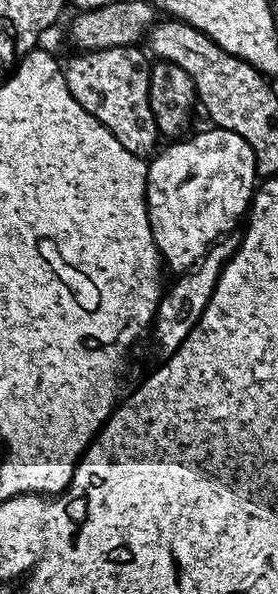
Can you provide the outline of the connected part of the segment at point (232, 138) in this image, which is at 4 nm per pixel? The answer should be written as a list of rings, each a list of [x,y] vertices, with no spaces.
[[[217,126],[208,127],[202,133],[194,132],[184,139],[174,140],[165,150],[148,162],[149,174],[145,184],[145,202],[149,208],[149,226],[155,239],[155,247],[161,252],[162,262],[180,275],[190,269],[205,256],[210,245],[216,245],[226,235],[234,232],[237,220],[246,216],[253,200],[255,186],[259,178],[255,172],[253,152],[235,131],[227,131]]]

